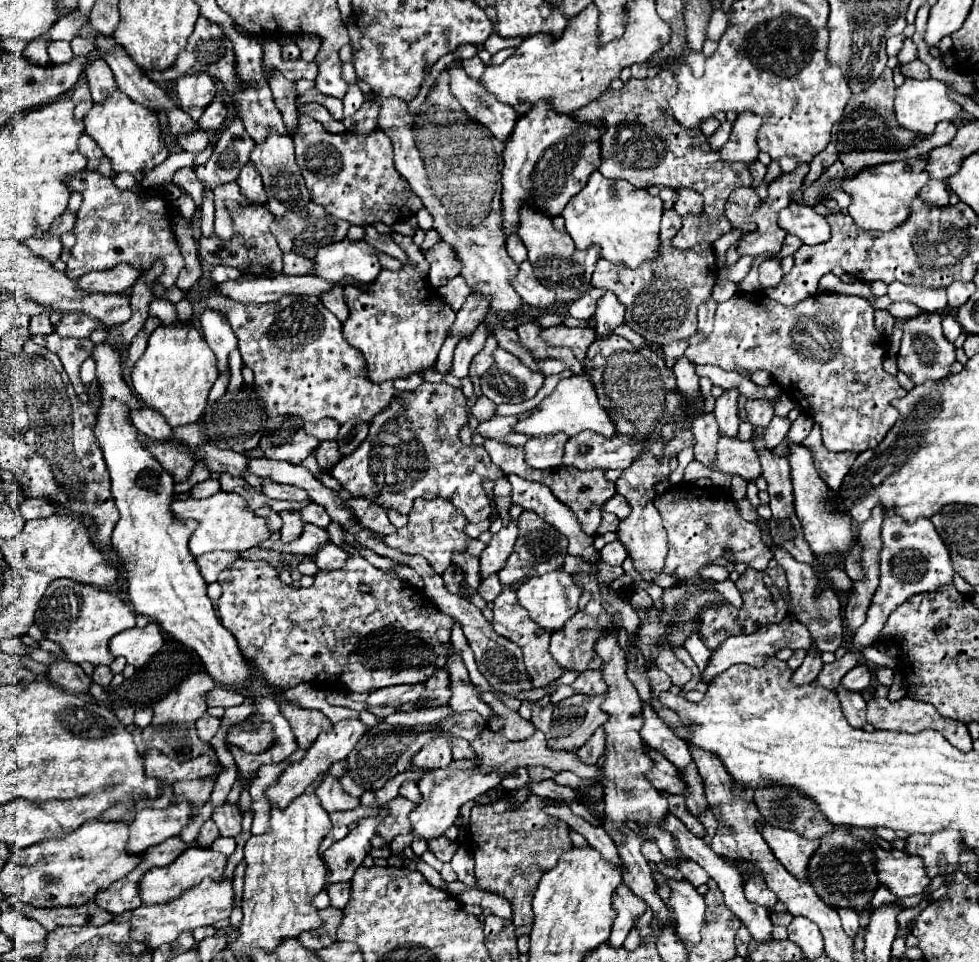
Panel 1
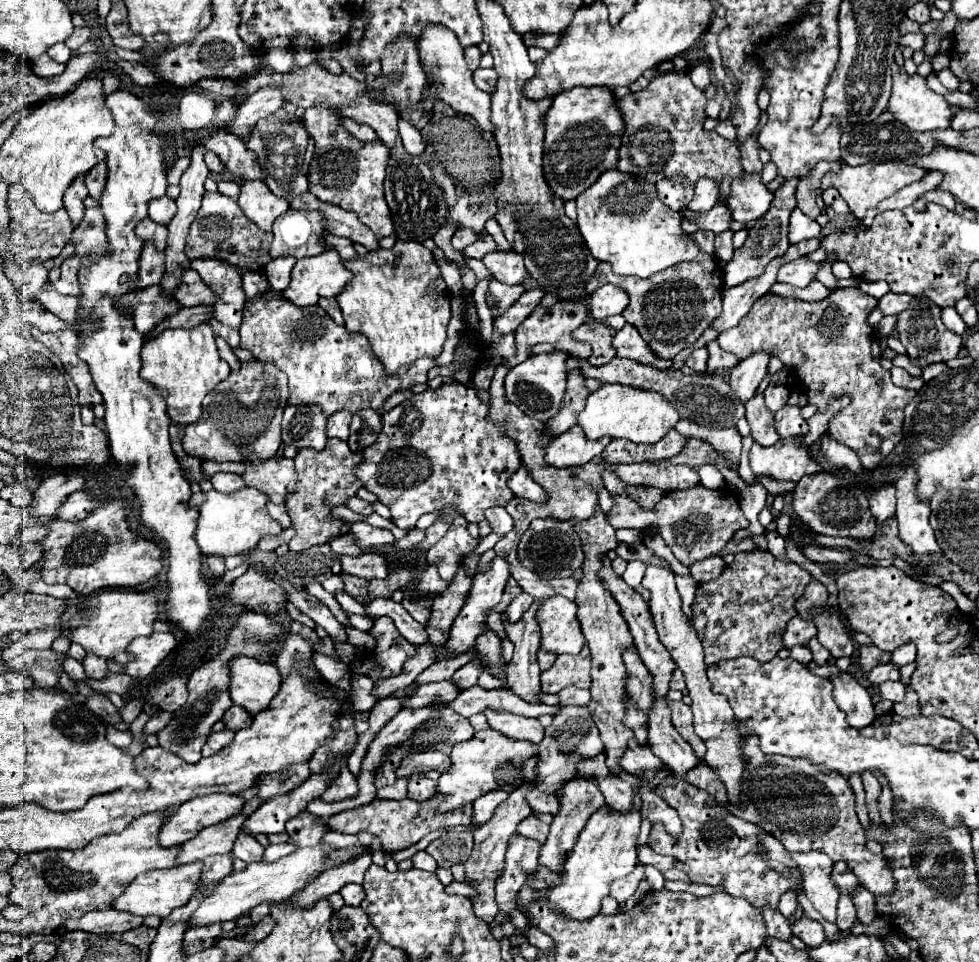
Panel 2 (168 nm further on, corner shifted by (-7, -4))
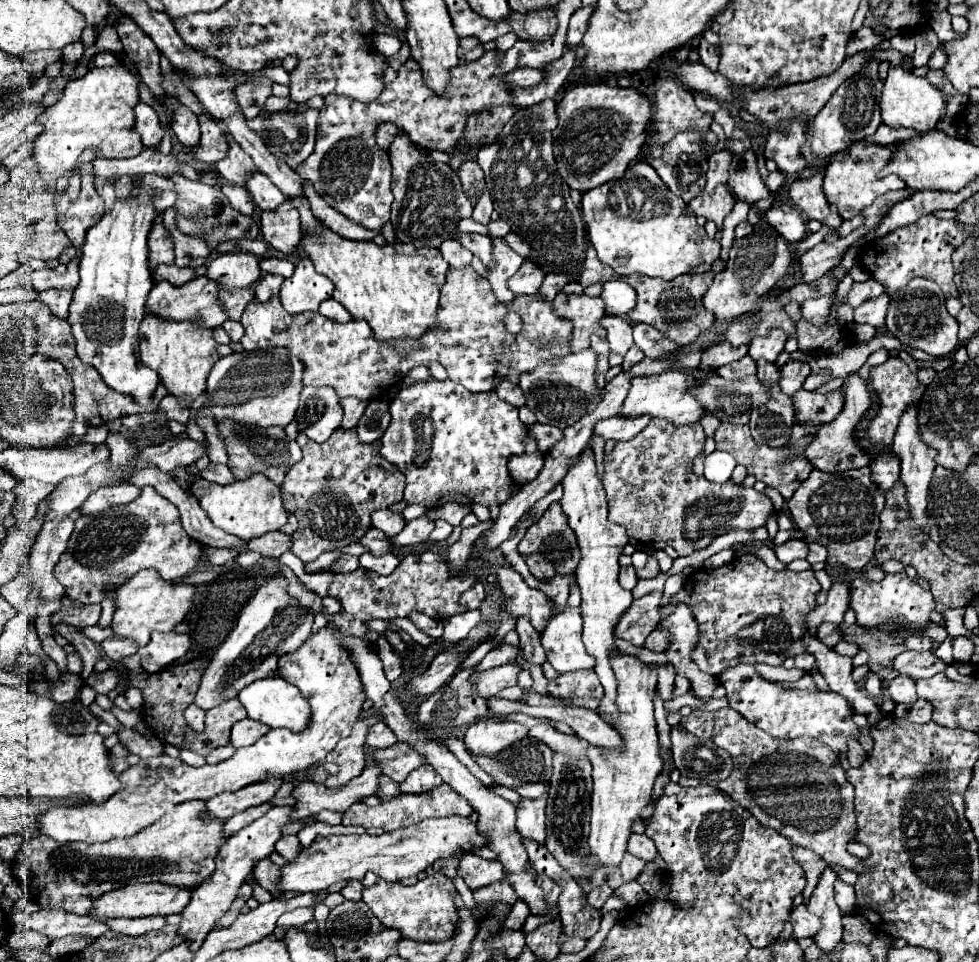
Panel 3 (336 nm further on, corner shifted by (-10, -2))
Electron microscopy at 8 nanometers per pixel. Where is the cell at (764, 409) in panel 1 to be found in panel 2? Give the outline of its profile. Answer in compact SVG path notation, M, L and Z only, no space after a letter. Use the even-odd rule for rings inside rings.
M771 383L767 389L765 389L765 401L767 401L767 407L771 413L775 413L777 409L781 409L787 399L789 399L789 389L781 383Z

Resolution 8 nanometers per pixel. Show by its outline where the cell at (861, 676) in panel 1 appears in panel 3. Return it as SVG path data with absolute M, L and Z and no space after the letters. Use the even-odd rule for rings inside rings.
M904 651L902 655L898 655L892 661L892 669L898 675L908 675L914 681L922 679L922 677L932 677L940 671L946 669L946 663L940 661L938 657L934 657L932 651L928 653L914 653L914 651Z

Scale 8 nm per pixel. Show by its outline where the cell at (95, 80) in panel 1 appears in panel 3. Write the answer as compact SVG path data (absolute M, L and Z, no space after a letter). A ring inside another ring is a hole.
M138 103L134 107L134 117L136 117L136 121L134 121L132 131L140 135L144 147L158 145L164 133L162 133L162 127L160 127L156 111L146 103Z

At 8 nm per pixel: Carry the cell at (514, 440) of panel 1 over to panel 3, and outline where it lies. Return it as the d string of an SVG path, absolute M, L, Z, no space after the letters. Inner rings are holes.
M596 335L591 337L591 348L598 353L598 369L596 369L596 387L604 387L606 385L606 371L610 369L609 365L609 344L606 339L601 339Z

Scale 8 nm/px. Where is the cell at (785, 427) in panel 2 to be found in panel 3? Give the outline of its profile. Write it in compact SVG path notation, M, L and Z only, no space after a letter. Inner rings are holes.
M796 391L792 395L792 407L794 407L794 421L800 425L818 425L828 423L840 413L844 405L844 399L840 391L832 393L812 393L812 391Z

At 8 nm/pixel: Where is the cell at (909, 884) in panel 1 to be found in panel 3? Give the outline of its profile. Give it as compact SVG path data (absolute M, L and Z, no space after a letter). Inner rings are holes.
M694 709L688 717L682 717L680 721L692 735L698 737L710 737L718 747L726 749L732 755L734 769L730 777L720 781L716 787L730 795L738 805L744 805L762 825L768 825L770 829L776 829L780 835L788 837L792 845L804 847L820 855L828 865L840 865L846 867L858 875L868 873L868 867L864 865L864 859L854 857L848 853L848 843L854 841L858 833L856 825L856 811L854 811L854 787L848 783L846 773L840 765L840 759L820 741L800 737L792 741L776 739L756 725L752 725L748 719L740 717L740 713L732 709L718 709L714 713Z

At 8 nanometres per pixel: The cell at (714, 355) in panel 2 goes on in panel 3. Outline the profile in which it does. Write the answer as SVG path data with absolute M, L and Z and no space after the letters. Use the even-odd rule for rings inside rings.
M742 357L738 361L732 361L728 365L722 365L716 369L716 373L724 379L736 379L736 377L746 377L756 373L756 363L750 357Z

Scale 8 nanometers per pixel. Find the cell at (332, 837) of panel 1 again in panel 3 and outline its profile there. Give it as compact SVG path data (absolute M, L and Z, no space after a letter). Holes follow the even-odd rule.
M442 783L440 787L430 789L428 793L422 793L422 795L404 795L402 793L402 795L398 795L398 797L394 797L390 801L384 801L384 803L380 803L376 807L368 807L366 803L356 803L344 813L342 825L362 825L366 829L382 827L384 831L396 831L400 827L408 827L408 825L420 823L420 821L430 819L430 817L438 819L438 817L452 817L452 815L468 817L468 815L472 815L472 807L450 785Z

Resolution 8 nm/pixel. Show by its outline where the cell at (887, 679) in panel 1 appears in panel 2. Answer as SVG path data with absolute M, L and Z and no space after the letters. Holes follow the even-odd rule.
M885 681L879 685L879 691L881 691L883 699L889 699L893 703L903 701L903 697L905 697L905 685L901 681Z

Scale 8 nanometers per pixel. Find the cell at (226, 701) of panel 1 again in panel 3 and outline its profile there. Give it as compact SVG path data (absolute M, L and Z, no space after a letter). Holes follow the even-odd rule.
M250 717L242 719L240 723L232 725L232 745L238 749L238 747L248 747L252 743L256 743L262 735L266 735L270 731L270 727L258 723L258 721L252 721Z

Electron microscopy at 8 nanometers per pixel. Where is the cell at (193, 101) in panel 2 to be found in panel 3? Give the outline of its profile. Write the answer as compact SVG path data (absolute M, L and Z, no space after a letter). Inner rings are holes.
M178 105L174 115L172 115L172 123L170 123L172 131L176 133L178 141L182 145L188 147L196 147L200 143L200 125L198 125L198 117L184 105Z

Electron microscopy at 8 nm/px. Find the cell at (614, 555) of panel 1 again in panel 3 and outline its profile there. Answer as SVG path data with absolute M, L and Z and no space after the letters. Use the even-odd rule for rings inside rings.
M632 565L628 567L622 567L620 569L620 585L624 589L634 589L634 585L638 583L638 577L636 577L636 569Z

